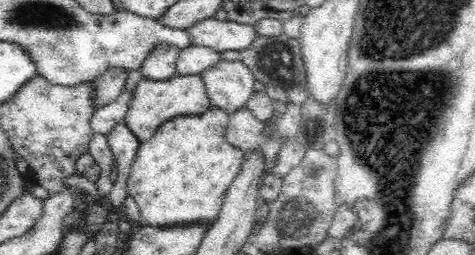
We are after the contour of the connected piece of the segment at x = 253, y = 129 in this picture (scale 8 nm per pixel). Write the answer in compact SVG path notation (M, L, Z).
M248 107L240 108L229 115L226 128L226 140L228 143L239 148L245 154L265 148L264 152L257 152L265 160L264 166L276 159L279 155L276 141L268 141L263 134L263 124L249 111Z

